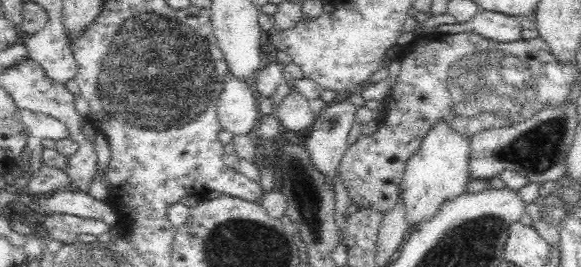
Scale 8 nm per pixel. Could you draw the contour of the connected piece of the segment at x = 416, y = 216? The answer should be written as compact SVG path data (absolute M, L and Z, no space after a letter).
M443 118L423 138L421 148L409 159L401 184L397 187L404 202L407 224L411 229L431 219L441 209L442 202L450 201L467 191L470 139L453 130Z

